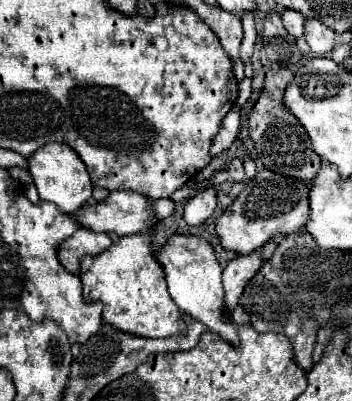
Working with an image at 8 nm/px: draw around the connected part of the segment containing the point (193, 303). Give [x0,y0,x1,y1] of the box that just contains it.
[156,235,238,345]

